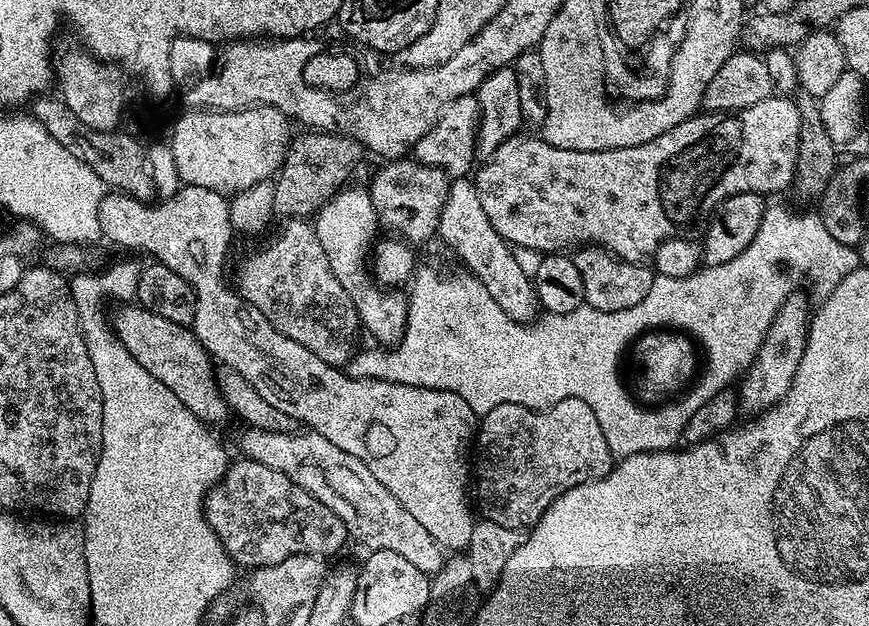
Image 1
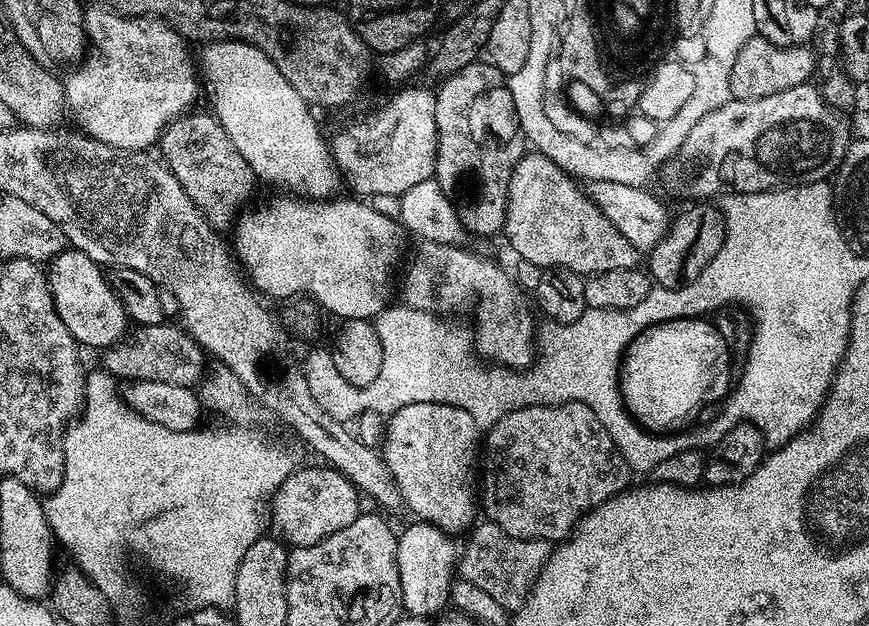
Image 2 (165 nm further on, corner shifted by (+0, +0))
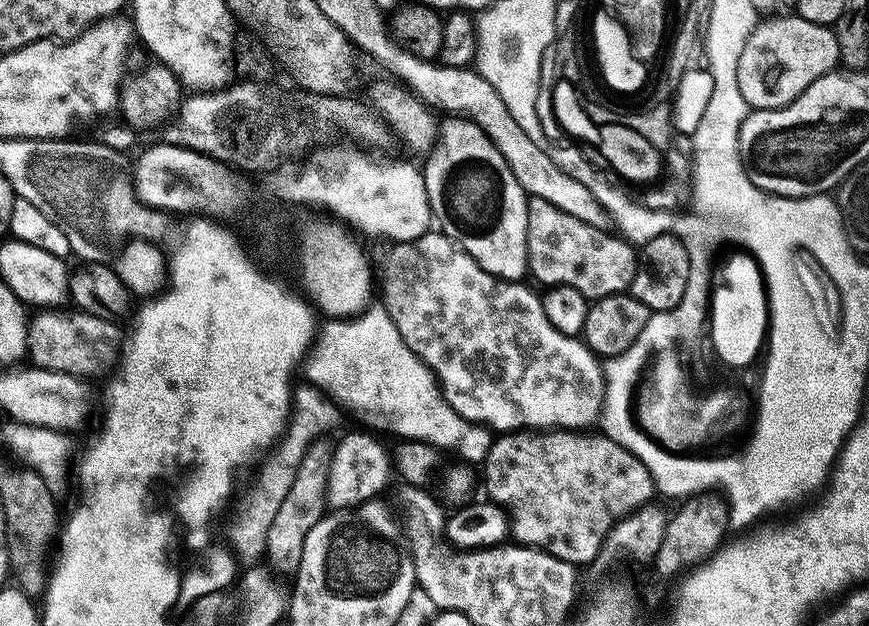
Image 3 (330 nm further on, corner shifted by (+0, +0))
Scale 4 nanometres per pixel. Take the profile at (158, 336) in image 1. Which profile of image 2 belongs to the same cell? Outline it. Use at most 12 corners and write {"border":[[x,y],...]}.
{"border":[[85,253],[46,272],[77,345],[107,350],[130,328],[111,283]]}

